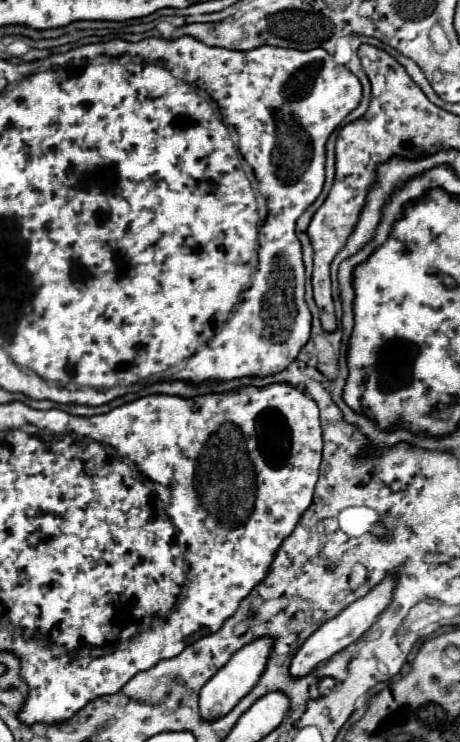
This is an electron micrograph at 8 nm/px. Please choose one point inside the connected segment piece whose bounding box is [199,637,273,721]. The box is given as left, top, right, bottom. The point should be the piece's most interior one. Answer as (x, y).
(231, 683)

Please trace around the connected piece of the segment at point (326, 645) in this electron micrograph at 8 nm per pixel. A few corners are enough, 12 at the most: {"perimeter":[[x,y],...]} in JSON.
{"perimeter":[[393,579],[323,623],[295,653],[301,679],[357,641],[391,603]]}

